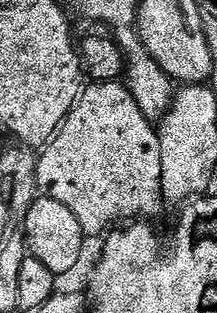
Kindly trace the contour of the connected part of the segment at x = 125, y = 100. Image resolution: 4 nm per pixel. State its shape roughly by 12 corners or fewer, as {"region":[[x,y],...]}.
{"region":[[90,83],[38,155],[86,237],[154,218],[158,129]]}

